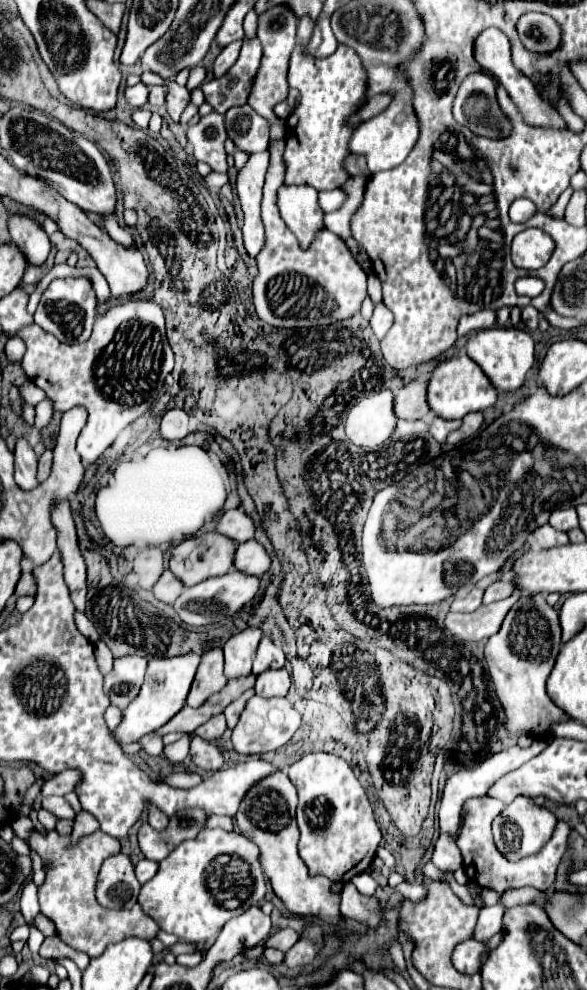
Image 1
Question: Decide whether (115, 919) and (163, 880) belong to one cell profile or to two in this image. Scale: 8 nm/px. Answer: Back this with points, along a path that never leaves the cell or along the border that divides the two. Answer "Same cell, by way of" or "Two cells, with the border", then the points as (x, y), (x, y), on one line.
Two cells, with the border (138, 902), (139, 904), (141, 904), (142, 909), (145, 911), (145, 914), (148, 914), (159, 925), (160, 931)

